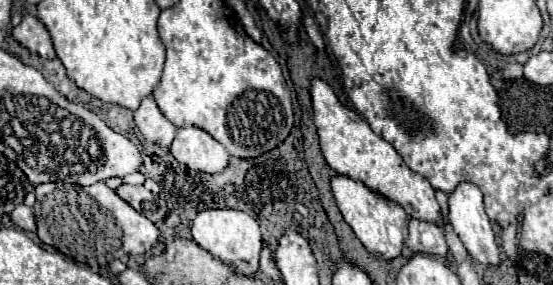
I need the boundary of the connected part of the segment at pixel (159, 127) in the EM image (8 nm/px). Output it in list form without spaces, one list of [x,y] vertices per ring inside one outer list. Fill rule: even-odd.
[[[147,96],[139,110],[135,112],[135,124],[139,128],[139,132],[145,136],[145,140],[161,146],[163,150],[169,150],[175,134],[177,134],[177,126],[173,126],[159,110],[159,106],[155,104],[153,96]]]

